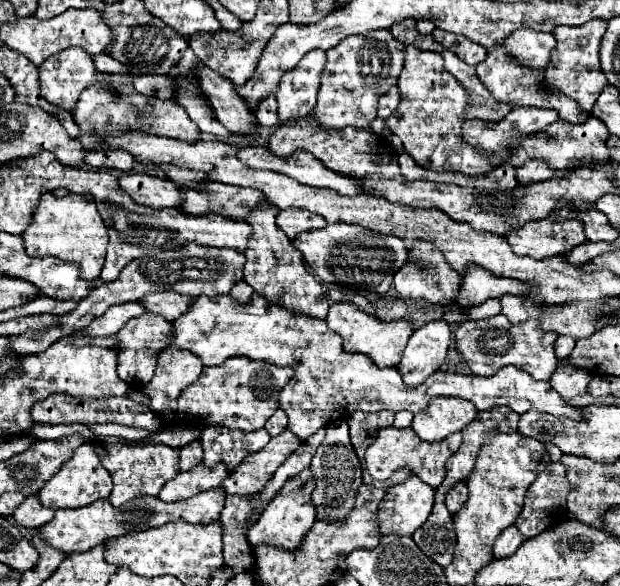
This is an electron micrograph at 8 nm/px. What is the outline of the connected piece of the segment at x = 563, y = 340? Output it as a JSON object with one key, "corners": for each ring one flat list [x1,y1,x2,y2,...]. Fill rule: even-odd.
{"corners":[[568,335,560,337,558,343,556,343,556,355,558,355,558,359,566,359,572,353,574,345,576,345,576,339,574,337,568,337]]}

